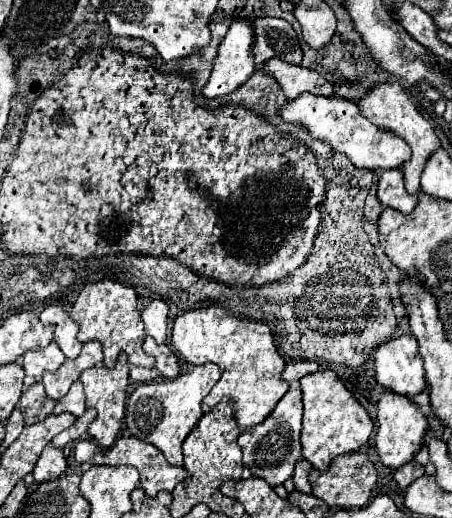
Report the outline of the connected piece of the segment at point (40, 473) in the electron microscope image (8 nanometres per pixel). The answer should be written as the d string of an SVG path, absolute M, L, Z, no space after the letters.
M47 444L33 468L33 480L39 484L47 480L55 480L65 472L65 468L67 468L67 462L65 462L63 450L55 448L53 444Z

